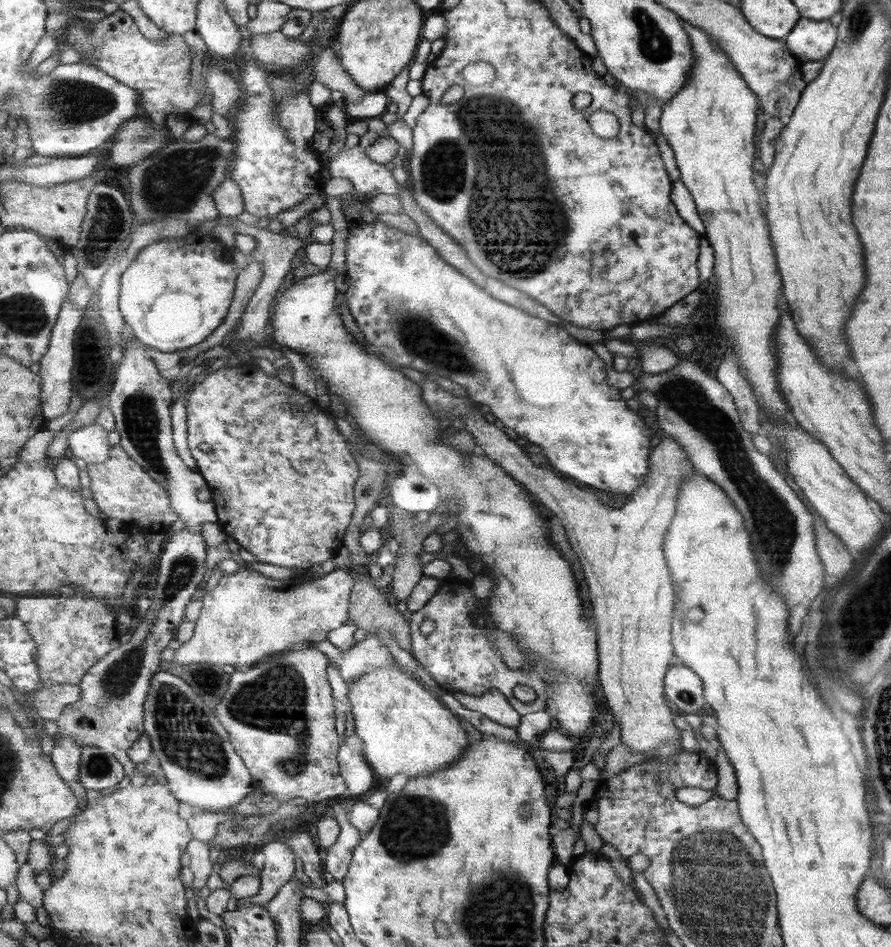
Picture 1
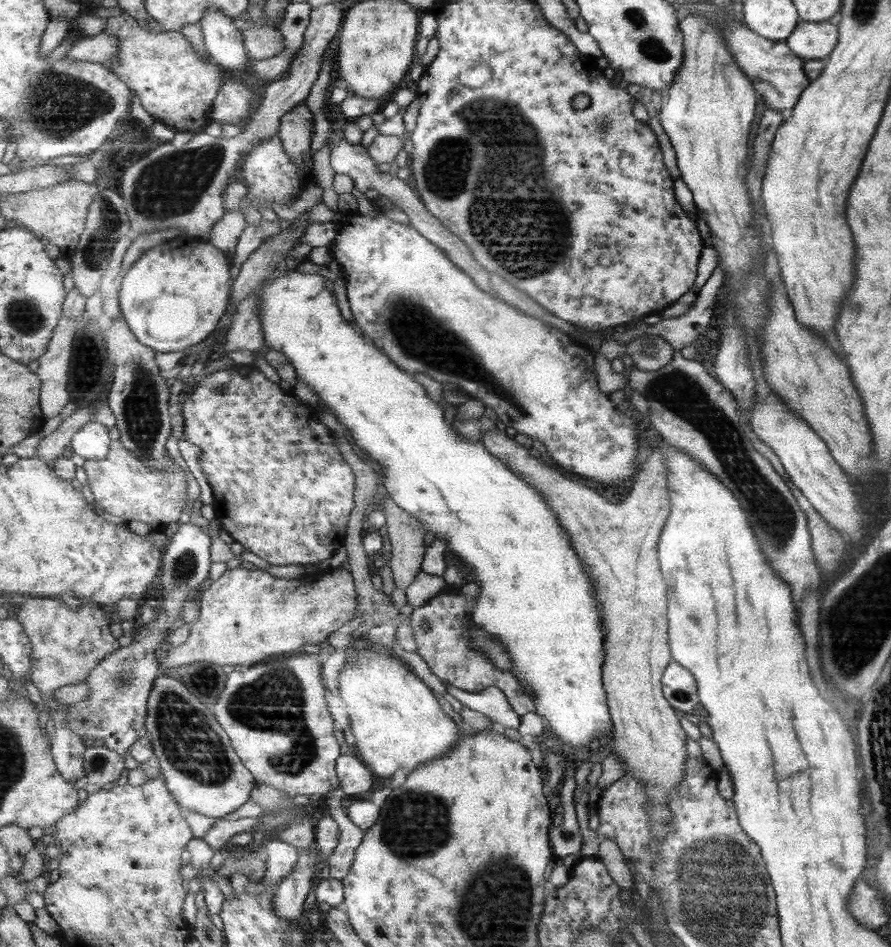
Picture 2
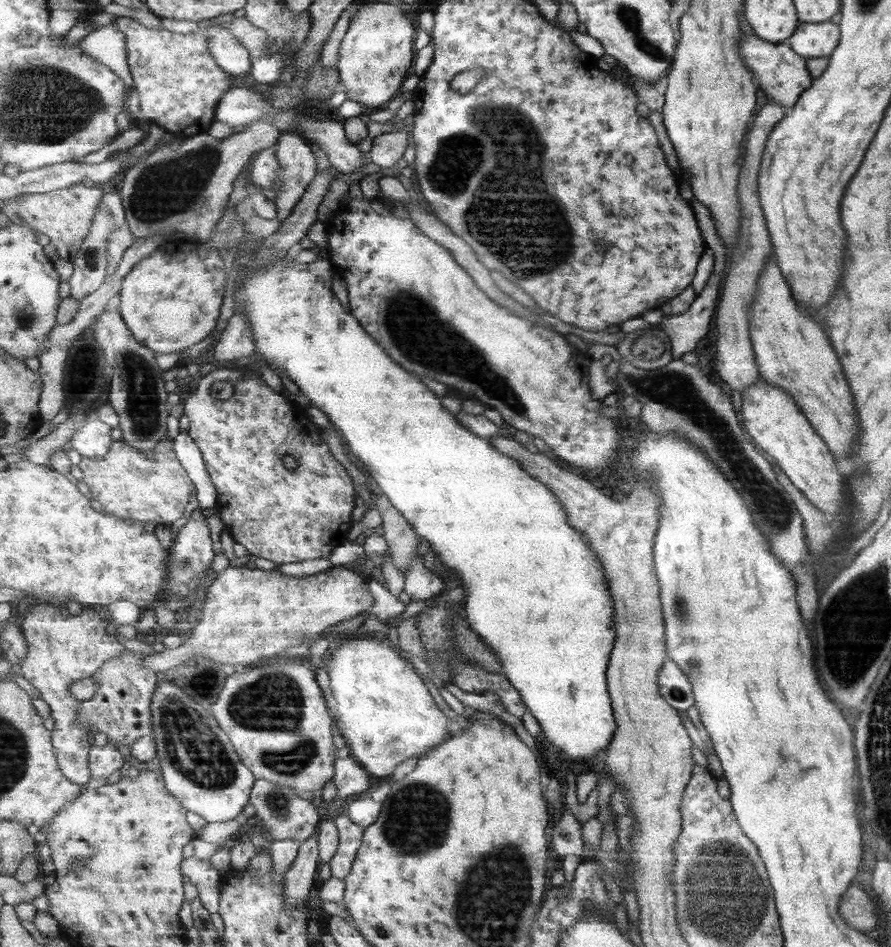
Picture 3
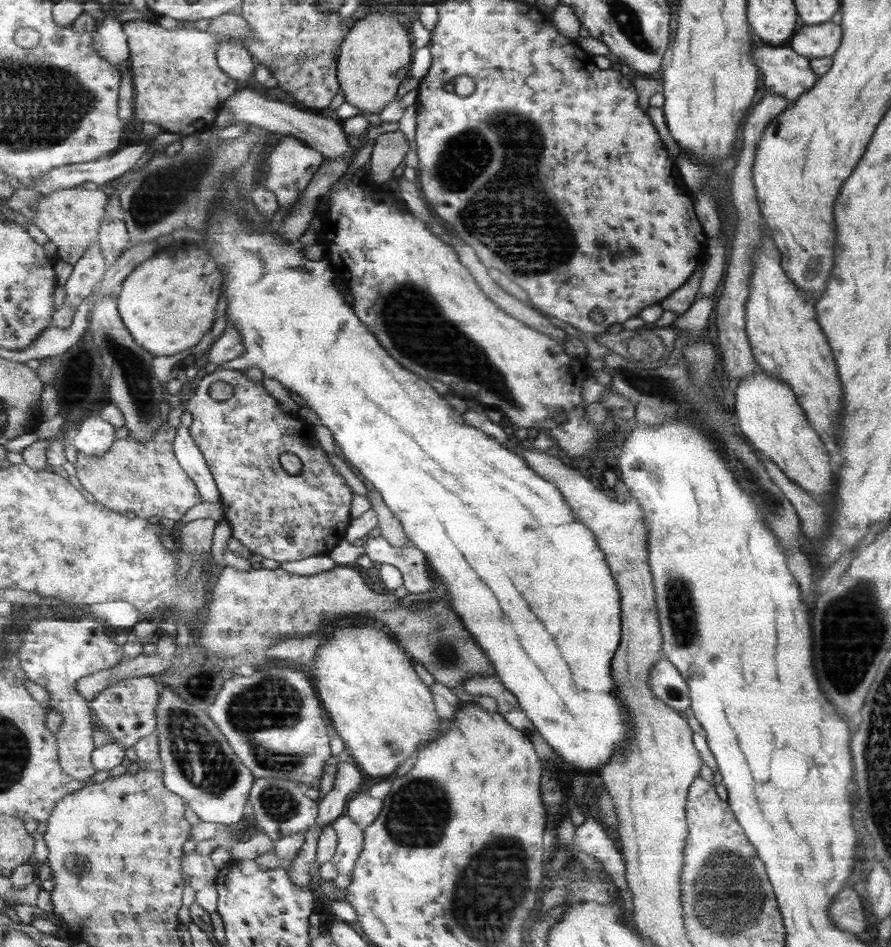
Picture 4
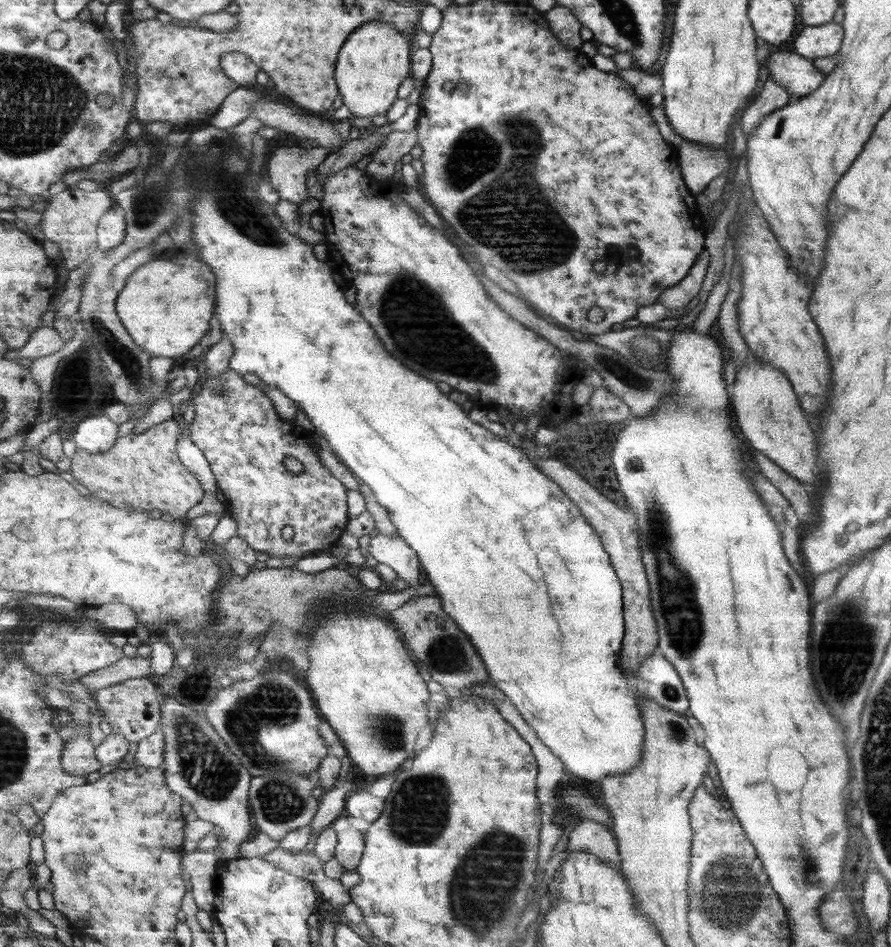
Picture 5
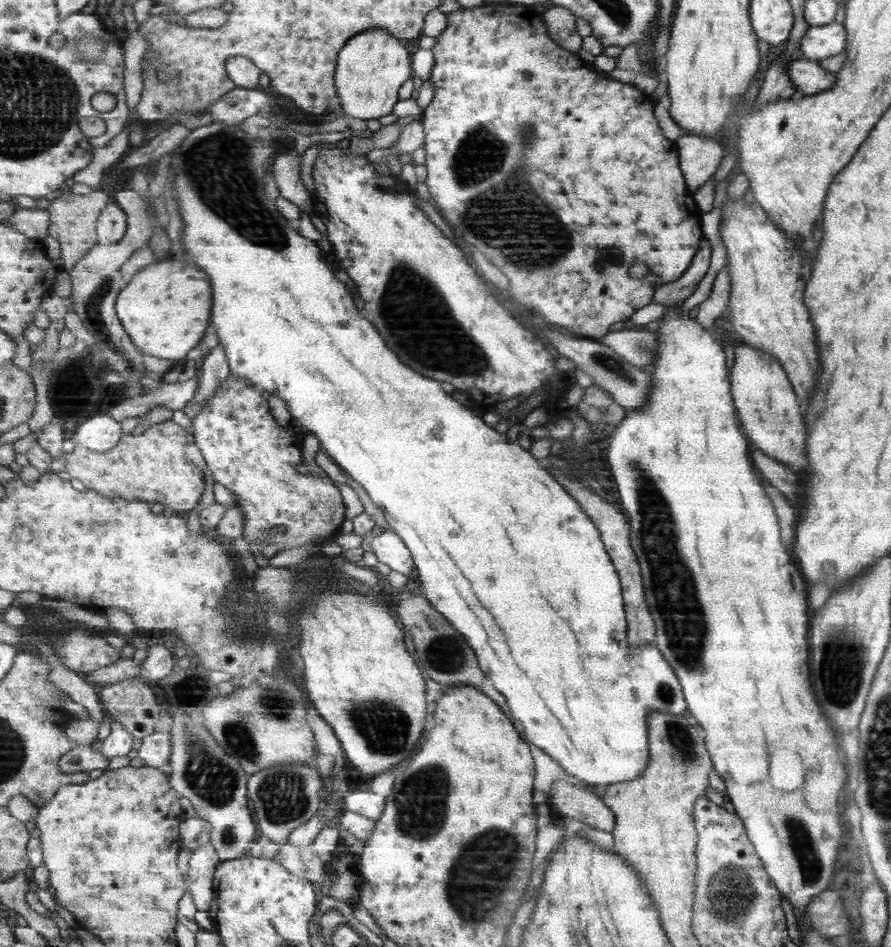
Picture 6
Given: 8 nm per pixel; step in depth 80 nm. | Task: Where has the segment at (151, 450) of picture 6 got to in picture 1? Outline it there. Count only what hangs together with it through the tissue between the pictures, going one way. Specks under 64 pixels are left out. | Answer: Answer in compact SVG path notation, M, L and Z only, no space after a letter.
M113 444L108 462L89 463L87 472L92 480L90 486L93 500L100 512L108 518L118 518L126 525L137 525L146 532L163 532L180 520L173 510L171 495L157 480L149 476L140 463L129 457L121 444Z

